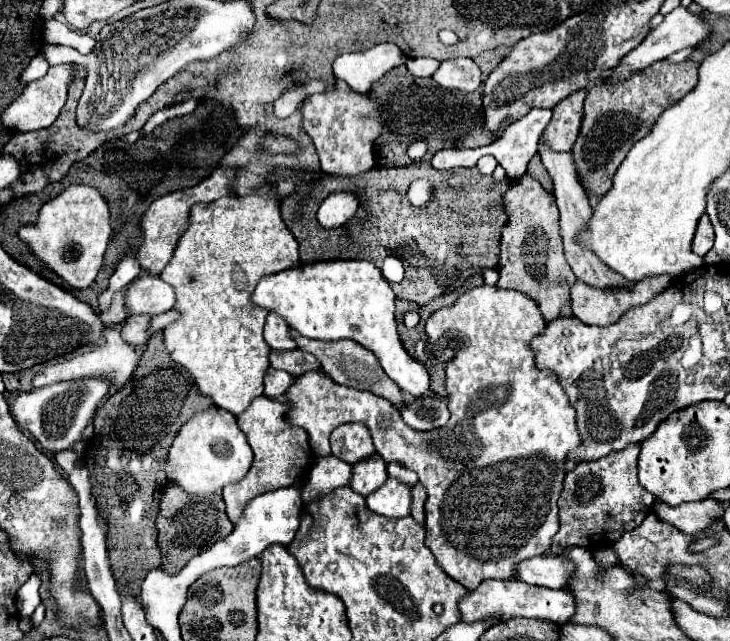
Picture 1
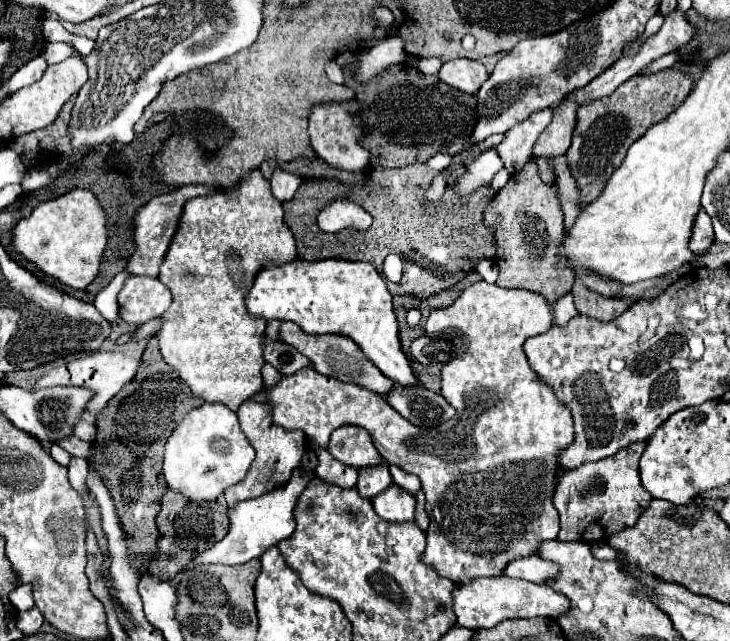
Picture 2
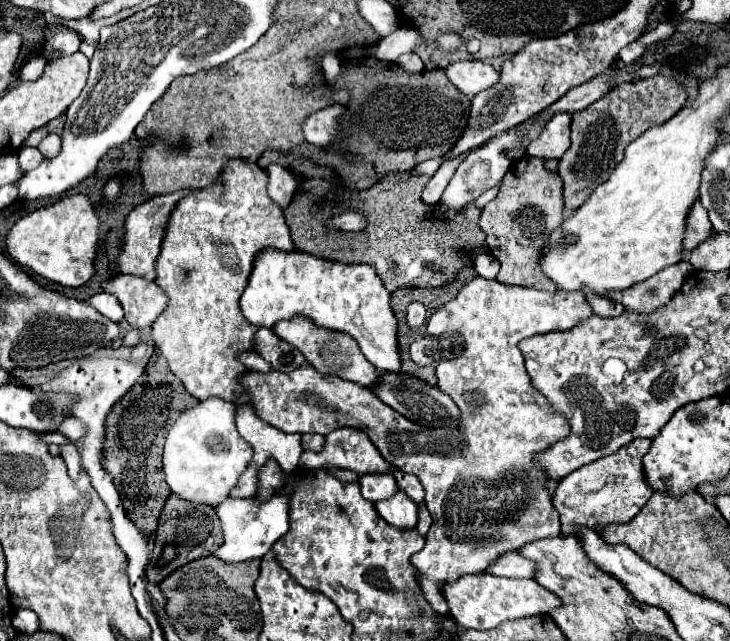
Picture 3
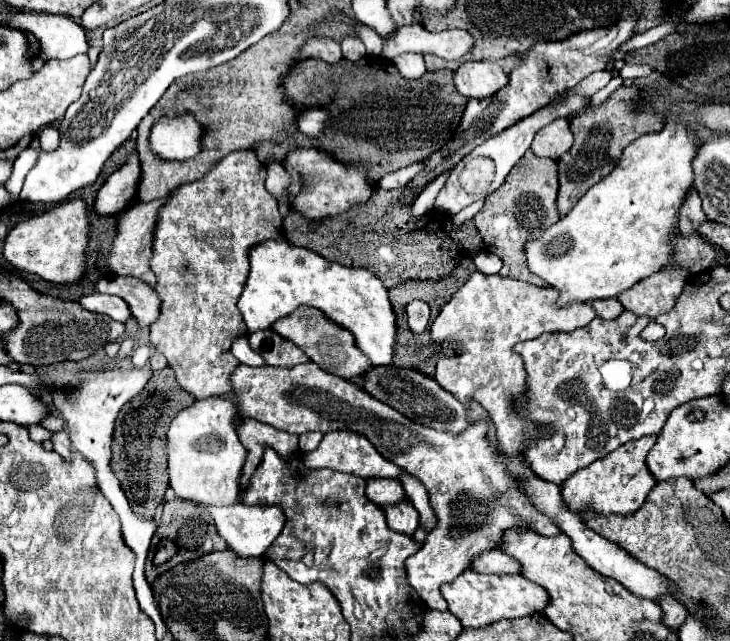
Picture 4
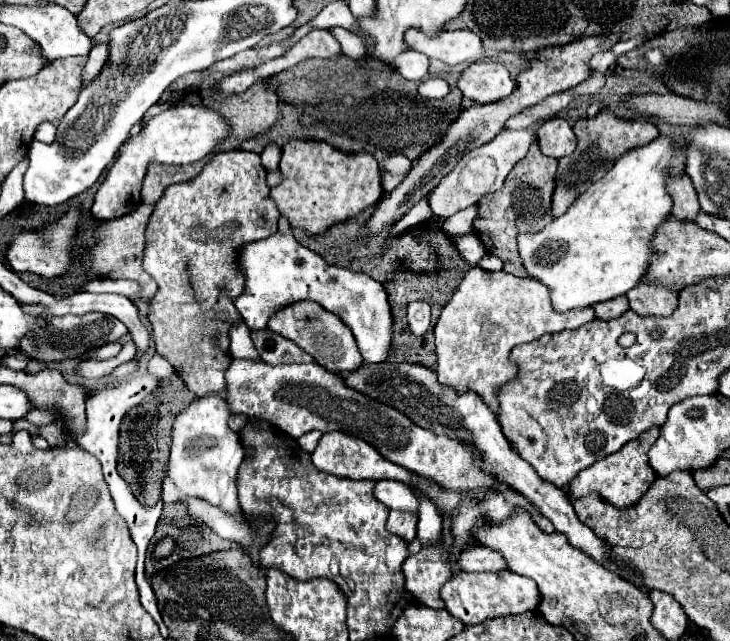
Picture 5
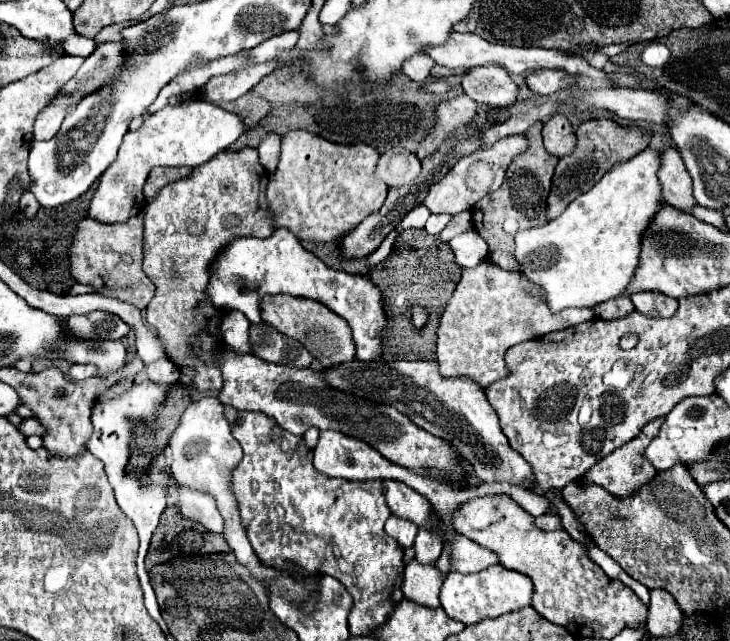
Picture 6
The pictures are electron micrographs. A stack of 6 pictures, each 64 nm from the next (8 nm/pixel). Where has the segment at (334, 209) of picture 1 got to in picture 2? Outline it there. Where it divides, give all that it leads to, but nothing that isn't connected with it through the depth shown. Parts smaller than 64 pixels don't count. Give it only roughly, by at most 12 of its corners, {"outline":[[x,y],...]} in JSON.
{"outline":[[334,200],[318,216],[324,232],[368,230],[366,211],[350,200]]}

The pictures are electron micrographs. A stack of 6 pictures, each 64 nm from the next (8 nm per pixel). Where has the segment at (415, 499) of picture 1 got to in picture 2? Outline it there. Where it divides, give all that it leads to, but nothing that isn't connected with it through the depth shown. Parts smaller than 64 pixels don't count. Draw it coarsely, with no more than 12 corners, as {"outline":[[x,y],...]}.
{"outline":[[416,494],[416,524],[424,532],[430,518],[424,510],[424,494]]}

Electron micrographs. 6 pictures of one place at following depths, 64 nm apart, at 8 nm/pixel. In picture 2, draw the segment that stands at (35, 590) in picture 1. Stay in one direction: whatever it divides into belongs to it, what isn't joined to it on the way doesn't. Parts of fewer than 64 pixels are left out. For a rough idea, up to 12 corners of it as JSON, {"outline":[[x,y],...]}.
{"outline":[[26,586],[10,594],[18,610],[34,608],[32,590]]}

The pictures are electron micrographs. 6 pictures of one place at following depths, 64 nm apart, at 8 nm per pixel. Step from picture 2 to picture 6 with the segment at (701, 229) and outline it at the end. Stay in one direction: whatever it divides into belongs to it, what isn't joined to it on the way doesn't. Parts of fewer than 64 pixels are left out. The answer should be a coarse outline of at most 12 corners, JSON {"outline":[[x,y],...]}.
{"outline":[[674,146],[660,152],[662,196],[678,210],[696,204],[692,178]]}

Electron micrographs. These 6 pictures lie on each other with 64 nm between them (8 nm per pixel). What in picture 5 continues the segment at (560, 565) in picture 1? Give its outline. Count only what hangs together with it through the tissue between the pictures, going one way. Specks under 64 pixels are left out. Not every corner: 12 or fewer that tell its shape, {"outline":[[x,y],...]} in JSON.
{"outline":[[480,544],[456,556],[464,572],[500,572],[506,562],[500,552]]}

